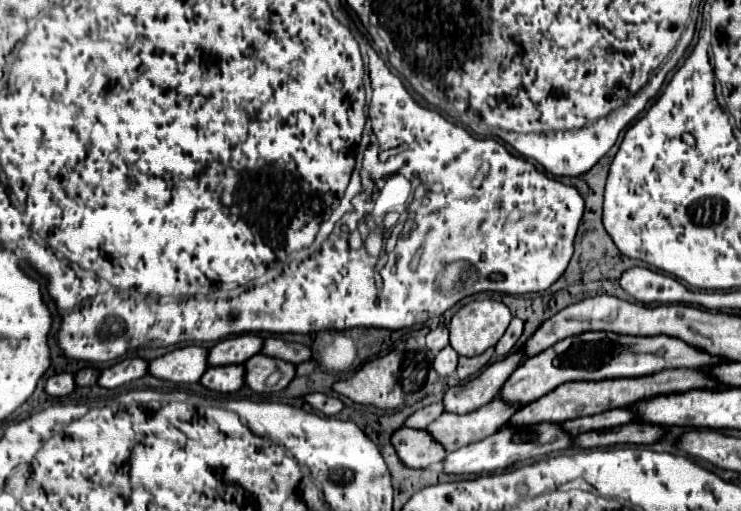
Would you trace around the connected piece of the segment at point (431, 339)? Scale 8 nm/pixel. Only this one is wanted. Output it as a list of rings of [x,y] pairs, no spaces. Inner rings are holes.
[[[436,326],[426,334],[426,346],[430,352],[440,352],[442,348],[448,346],[448,328],[446,326]]]

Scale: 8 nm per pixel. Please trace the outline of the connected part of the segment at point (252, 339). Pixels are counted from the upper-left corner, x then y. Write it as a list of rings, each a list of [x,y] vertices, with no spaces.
[[[244,334],[236,338],[222,340],[208,350],[208,364],[210,366],[224,366],[224,364],[244,364],[248,358],[260,352],[262,338],[256,334]]]

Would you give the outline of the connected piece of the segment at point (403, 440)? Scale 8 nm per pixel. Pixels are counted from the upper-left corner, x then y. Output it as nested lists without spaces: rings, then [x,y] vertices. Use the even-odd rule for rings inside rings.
[[[400,428],[392,434],[392,446],[408,468],[426,468],[446,458],[444,448],[424,430]]]

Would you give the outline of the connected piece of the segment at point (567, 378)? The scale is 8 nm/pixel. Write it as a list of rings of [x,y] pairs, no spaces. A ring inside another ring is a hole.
[[[584,332],[566,340],[556,342],[554,346],[550,346],[548,350],[526,358],[514,372],[512,378],[506,380],[504,388],[500,390],[498,398],[502,398],[506,404],[510,406],[526,406],[530,402],[534,402],[536,398],[542,398],[544,394],[548,394],[550,390],[554,390],[556,386],[564,384],[564,382],[574,382],[574,380],[604,380],[604,378],[632,378],[632,376],[648,376],[652,372],[660,372],[660,370],[670,370],[670,368],[702,368],[708,364],[716,364],[720,362],[718,358],[712,358],[710,354],[692,348],[690,344],[678,340],[678,338],[670,338],[670,336],[620,336],[620,334],[612,334],[612,332]]]

